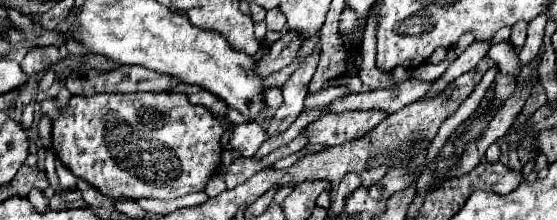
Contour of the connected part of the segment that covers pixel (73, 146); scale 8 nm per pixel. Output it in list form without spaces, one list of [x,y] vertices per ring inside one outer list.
[[[93,94],[91,98],[71,96],[65,108],[57,106],[55,98],[41,102],[41,112],[53,122],[53,152],[81,180],[89,182],[109,198],[157,198],[173,200],[191,192],[203,192],[209,176],[217,174],[221,134],[231,128],[231,122],[219,122],[205,106],[191,104],[185,94]]]

